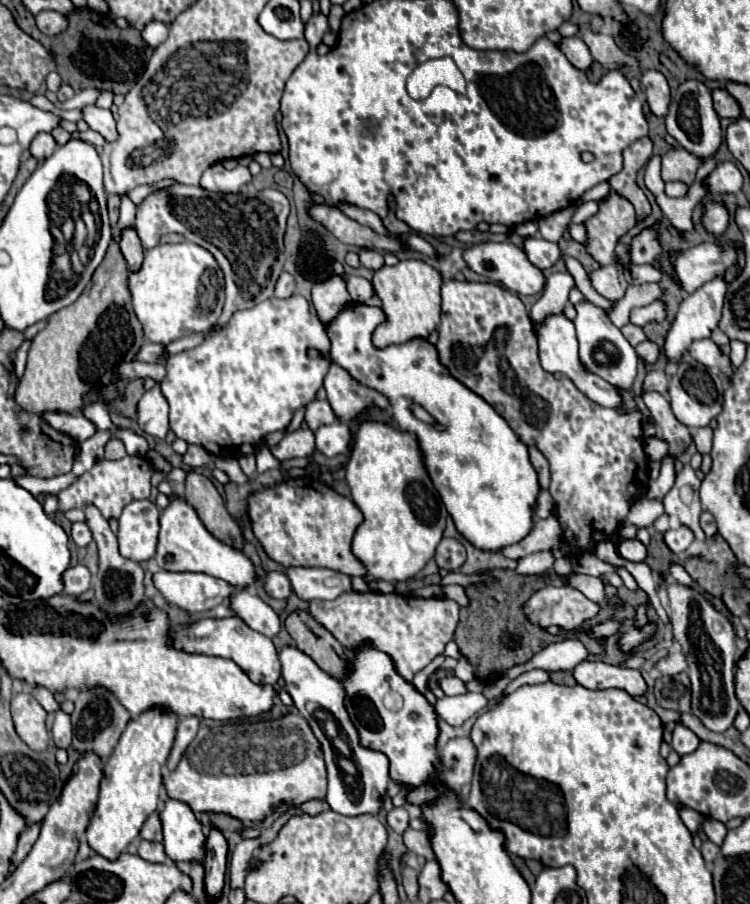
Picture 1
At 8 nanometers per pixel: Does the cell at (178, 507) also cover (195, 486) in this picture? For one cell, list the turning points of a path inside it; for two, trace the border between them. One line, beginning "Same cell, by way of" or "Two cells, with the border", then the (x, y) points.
Two cells, with the border (182, 491), (182, 496), (185, 496), (185, 499), (195, 508), (199, 519), (207, 528), (207, 531), (215, 539), (222, 541)

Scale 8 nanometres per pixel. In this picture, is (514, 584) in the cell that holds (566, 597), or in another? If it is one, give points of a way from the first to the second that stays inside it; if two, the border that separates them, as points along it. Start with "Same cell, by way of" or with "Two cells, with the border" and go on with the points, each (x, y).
Two cells, with the border (545, 629), (532, 624), (527, 619), (527, 616), (523, 613), (523, 605), (539, 589), (545, 588), (548, 585), (563, 586), (567, 583)

